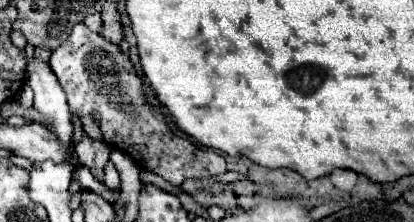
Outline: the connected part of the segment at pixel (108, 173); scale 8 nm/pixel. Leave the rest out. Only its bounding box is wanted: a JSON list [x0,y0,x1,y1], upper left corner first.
[104,162,120,188]

